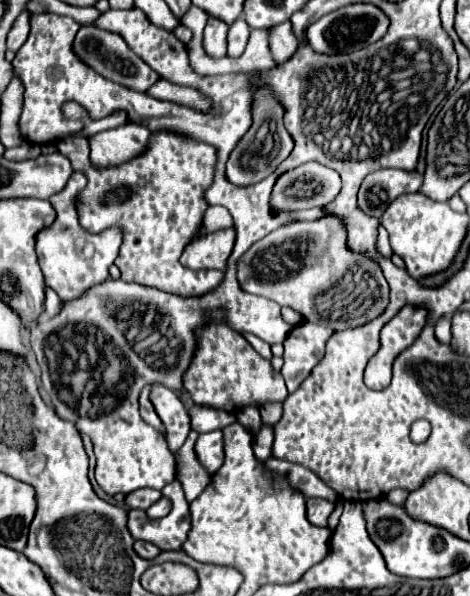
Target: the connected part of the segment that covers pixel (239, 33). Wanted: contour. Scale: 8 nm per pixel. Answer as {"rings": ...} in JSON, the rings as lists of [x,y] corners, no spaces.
{"rings":[[[237,18],[231,26],[229,26],[229,32],[227,32],[227,42],[229,42],[229,56],[233,56],[233,58],[237,58],[237,56],[241,56],[243,54],[243,50],[245,50],[245,44],[247,44],[247,40],[249,40],[249,32],[251,32],[251,28],[249,28],[249,24],[243,20],[243,18]]]}

